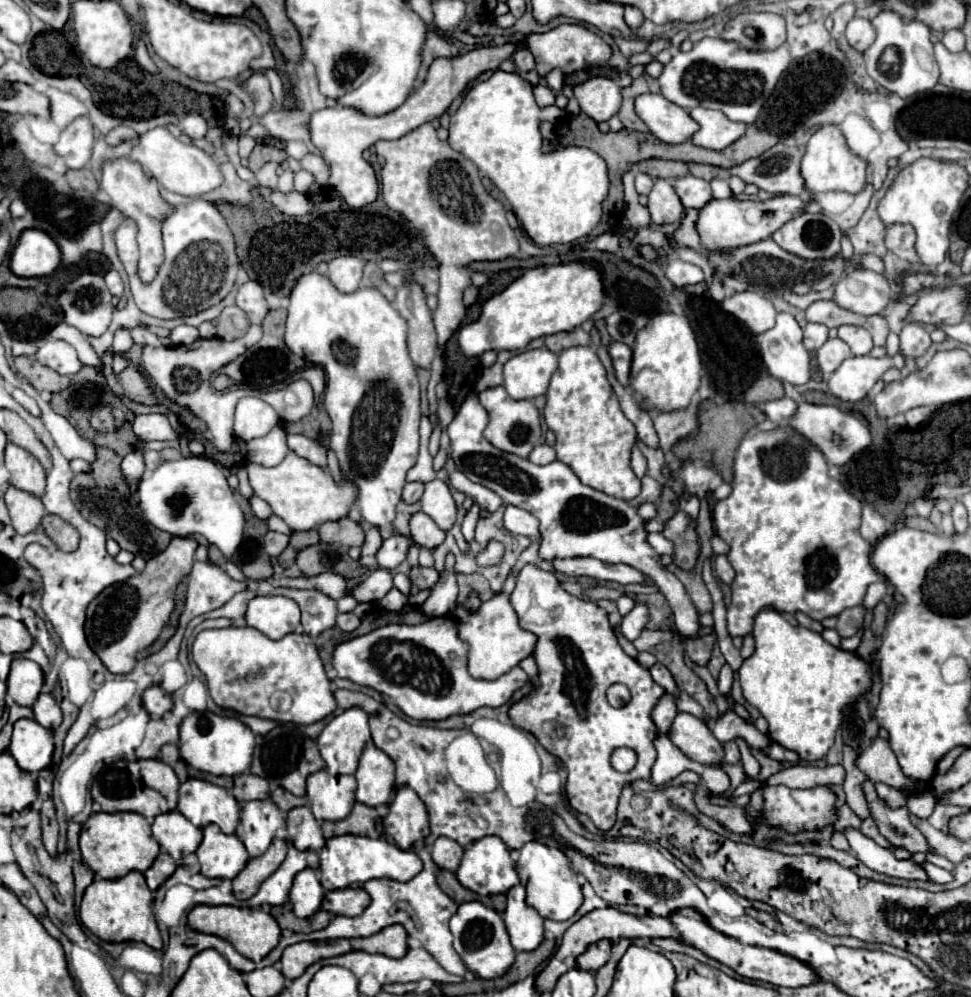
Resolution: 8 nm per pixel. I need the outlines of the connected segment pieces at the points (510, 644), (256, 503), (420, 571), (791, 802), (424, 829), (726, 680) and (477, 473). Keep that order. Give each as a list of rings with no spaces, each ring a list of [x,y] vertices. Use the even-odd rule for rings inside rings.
[[[509,574],[501,594],[483,602],[477,612],[469,612],[463,606],[457,606],[455,618],[459,624],[459,636],[469,644],[469,674],[481,680],[497,680],[515,668],[521,660],[533,654],[537,636],[519,626],[517,614],[509,602],[509,596],[515,588],[515,574]]]
[[[253,496],[249,502],[251,502],[251,508],[253,508],[253,512],[255,512],[255,516],[257,516],[257,518],[267,520],[267,518],[273,514],[273,512],[271,512],[271,506],[269,506],[265,500],[261,500],[261,498]]]
[[[413,566],[409,580],[411,580],[411,588],[415,592],[419,590],[432,588],[439,580],[440,573],[435,572],[435,568],[423,568],[423,566]]]
[[[767,786],[763,792],[765,798],[765,810],[763,818],[769,820],[769,824],[779,826],[787,832],[801,832],[801,830],[817,830],[827,824],[833,824],[837,814],[835,814],[835,794],[827,786],[817,786],[809,790],[793,790],[787,786]]]
[[[397,788],[383,822],[385,834],[401,850],[409,850],[415,842],[429,836],[425,804],[411,788]]]
[[[725,664],[723,666],[723,670],[721,670],[721,674],[719,674],[719,692],[727,698],[729,696],[729,692],[731,692],[731,682],[733,682],[733,670],[731,670],[731,666],[729,664]]]
[[[469,394],[463,404],[459,406],[453,422],[447,426],[447,436],[451,440],[451,456],[459,472],[463,472],[471,482],[483,484],[489,490],[497,492],[503,502],[511,506],[519,506],[541,522],[541,548],[539,556],[543,560],[555,558],[575,558],[575,556],[593,556],[603,562],[621,562],[629,564],[643,574],[647,574],[657,588],[665,594],[667,602],[673,608],[677,630],[687,636],[695,638],[699,630],[697,610],[691,604],[683,584],[675,574],[671,574],[659,562],[659,554],[647,542],[645,520],[637,514],[637,510],[619,498],[613,498],[605,492],[597,492],[579,482],[579,478],[567,468],[567,464],[555,460],[545,466],[537,466],[525,458],[515,454],[503,452],[489,444],[481,428],[489,422],[487,410],[481,406],[477,394]]]

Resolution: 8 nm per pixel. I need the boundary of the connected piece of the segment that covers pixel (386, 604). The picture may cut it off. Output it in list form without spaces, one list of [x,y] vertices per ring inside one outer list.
[[[391,588],[391,590],[387,592],[387,596],[385,596],[379,604],[381,604],[385,610],[391,610],[391,612],[401,610],[401,608],[407,604],[407,594],[399,592],[397,588]]]

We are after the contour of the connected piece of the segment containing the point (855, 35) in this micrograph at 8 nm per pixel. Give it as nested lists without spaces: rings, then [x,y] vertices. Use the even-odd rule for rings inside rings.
[[[853,18],[849,22],[849,26],[847,26],[847,40],[855,50],[865,52],[875,40],[873,24],[869,20],[865,20],[865,18]]]

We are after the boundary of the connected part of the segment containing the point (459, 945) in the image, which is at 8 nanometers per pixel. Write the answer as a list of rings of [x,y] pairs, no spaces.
[[[463,902],[459,906],[459,910],[453,914],[449,928],[451,928],[451,934],[453,934],[455,952],[463,958],[465,966],[477,978],[483,978],[483,980],[497,978],[511,968],[511,964],[515,960],[515,950],[511,948],[503,918],[495,910],[487,908],[481,902]]]

